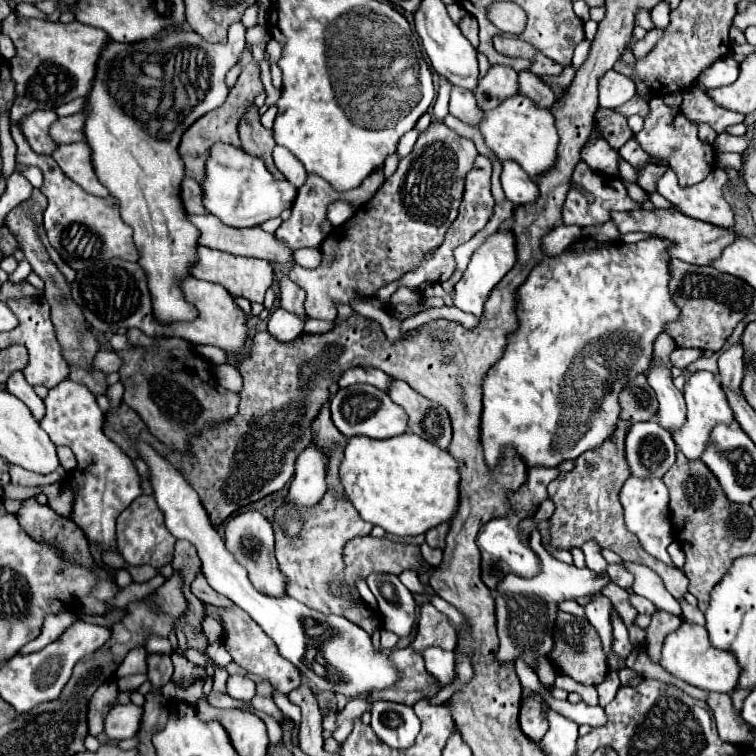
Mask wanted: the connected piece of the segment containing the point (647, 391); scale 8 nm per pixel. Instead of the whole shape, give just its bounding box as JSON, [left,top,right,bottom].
[620,374,658,424]

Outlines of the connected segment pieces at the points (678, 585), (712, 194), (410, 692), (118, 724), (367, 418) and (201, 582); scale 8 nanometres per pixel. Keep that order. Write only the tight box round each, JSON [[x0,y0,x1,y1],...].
[[548,422,688,600],[658,168,734,228],[370,648,442,706],[104,704,144,740],[330,384,408,438],[190,574,232,606]]

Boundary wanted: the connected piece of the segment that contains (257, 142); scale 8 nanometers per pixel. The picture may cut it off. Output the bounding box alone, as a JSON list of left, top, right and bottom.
[240,106,285,180]

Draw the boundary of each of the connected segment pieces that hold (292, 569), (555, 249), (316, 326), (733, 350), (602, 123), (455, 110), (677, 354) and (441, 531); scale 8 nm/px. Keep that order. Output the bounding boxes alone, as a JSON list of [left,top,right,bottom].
[[272,494,380,632],[542,224,582,256],[304,318,333,334],[718,344,744,394],[596,108,634,150],[450,86,484,126],[670,348,704,368],[426,524,450,550]]

